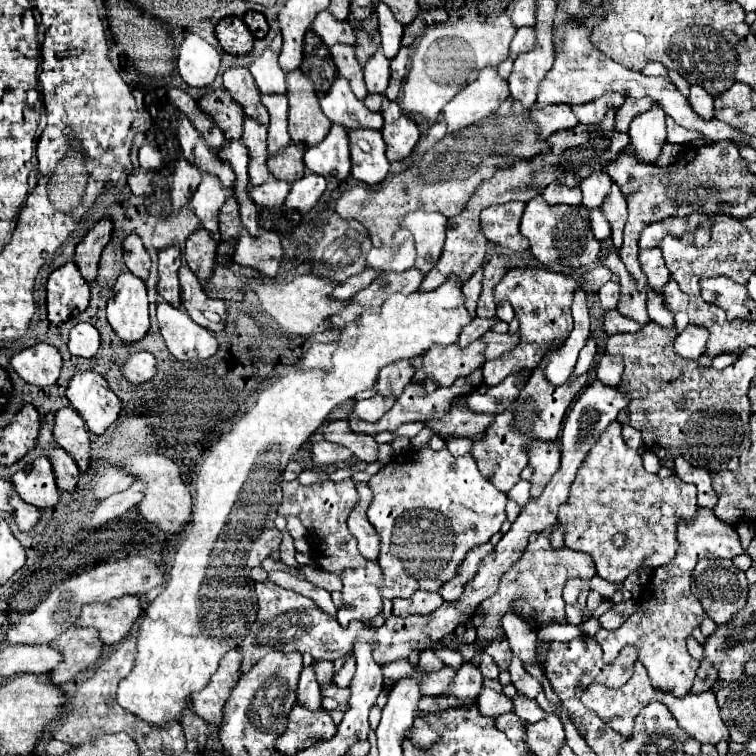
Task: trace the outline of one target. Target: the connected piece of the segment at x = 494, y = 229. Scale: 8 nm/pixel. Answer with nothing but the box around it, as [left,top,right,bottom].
[480,202,528,254]

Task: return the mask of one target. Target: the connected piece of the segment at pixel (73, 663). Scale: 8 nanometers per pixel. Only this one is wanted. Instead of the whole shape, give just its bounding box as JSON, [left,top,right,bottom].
[50,628,104,686]

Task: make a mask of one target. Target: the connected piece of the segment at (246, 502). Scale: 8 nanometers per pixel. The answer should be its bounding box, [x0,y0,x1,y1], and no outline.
[118,276,472,724]

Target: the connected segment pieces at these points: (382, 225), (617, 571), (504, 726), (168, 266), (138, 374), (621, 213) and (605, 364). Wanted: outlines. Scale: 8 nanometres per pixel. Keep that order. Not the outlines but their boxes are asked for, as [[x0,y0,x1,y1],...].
[[336,98,546,246],[558,422,696,582],[496,712,526,742],[158,246,182,306],[120,350,156,384],[602,184,628,248],[598,356,622,388]]

